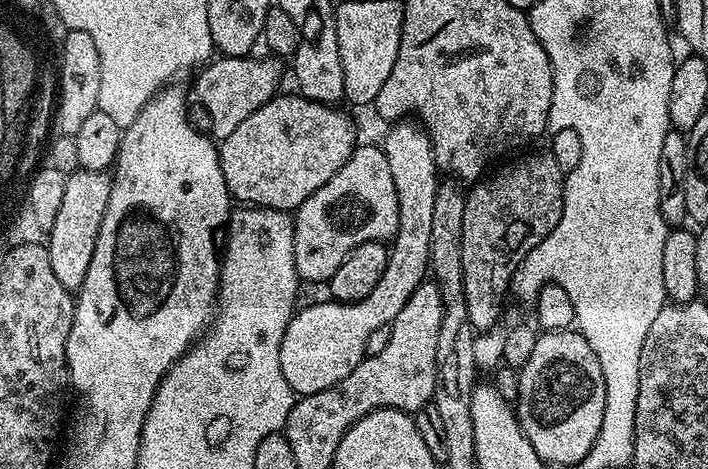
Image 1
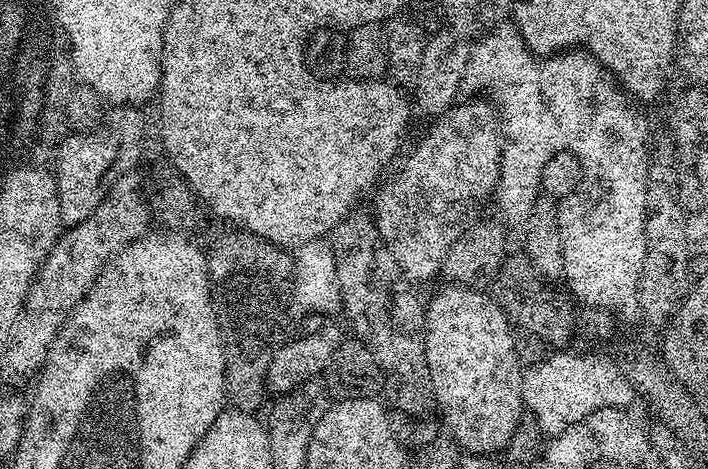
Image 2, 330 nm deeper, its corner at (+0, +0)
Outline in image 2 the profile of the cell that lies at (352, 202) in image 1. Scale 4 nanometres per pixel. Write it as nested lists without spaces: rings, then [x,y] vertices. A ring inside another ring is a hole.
[[[461,99],[431,124],[436,136],[428,132],[417,142],[400,173],[381,190],[374,211],[382,242],[394,254],[404,277],[413,282],[439,273],[450,246],[476,223],[480,207],[496,192],[504,153],[500,115],[487,99]],[[419,256],[424,260],[416,260]],[[431,256],[436,260],[428,260]]]

